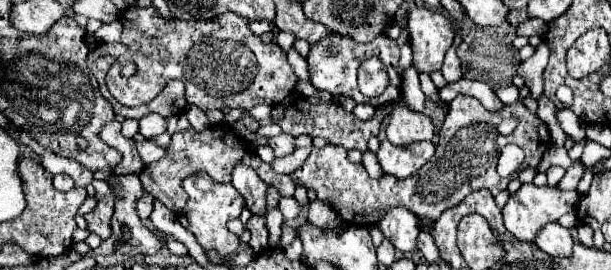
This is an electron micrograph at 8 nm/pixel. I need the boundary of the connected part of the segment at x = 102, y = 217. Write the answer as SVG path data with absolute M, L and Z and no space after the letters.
M93 179L93 189L97 195L97 207L85 215L89 233L99 235L103 241L111 235L111 215L113 215L113 193L105 181Z

